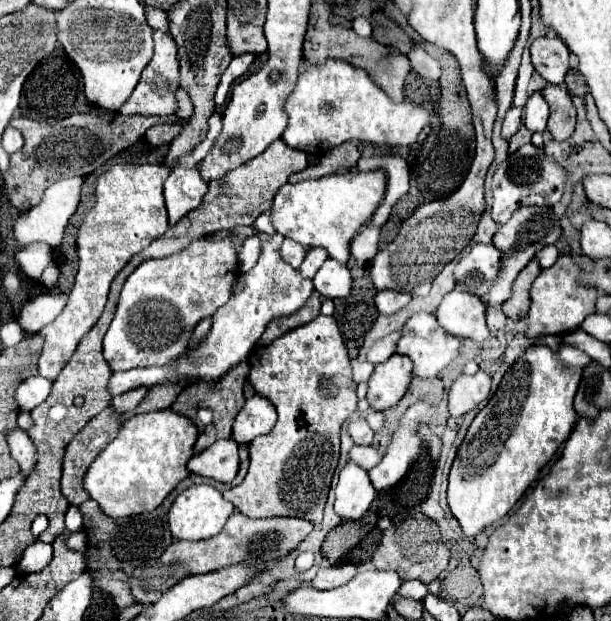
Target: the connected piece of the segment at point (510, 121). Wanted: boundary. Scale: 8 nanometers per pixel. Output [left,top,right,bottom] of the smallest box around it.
[503,106,521,140]

